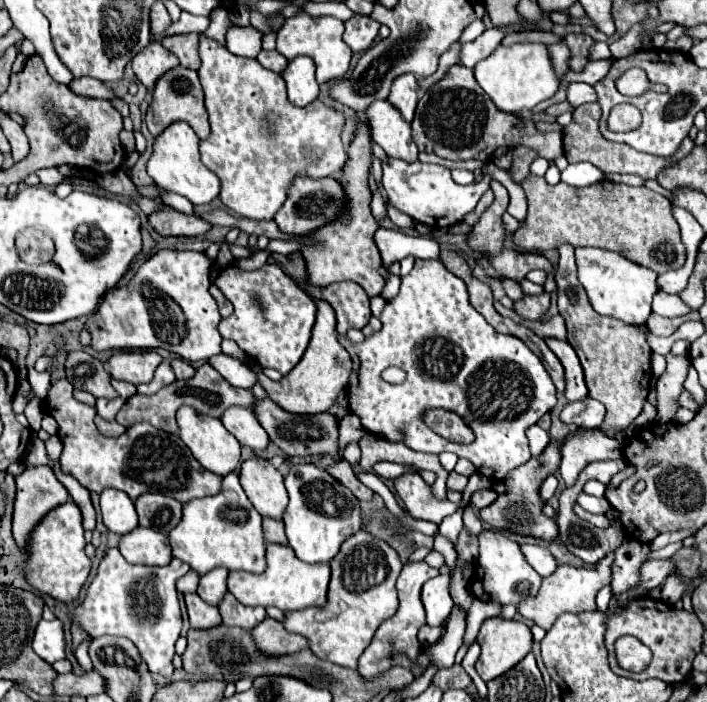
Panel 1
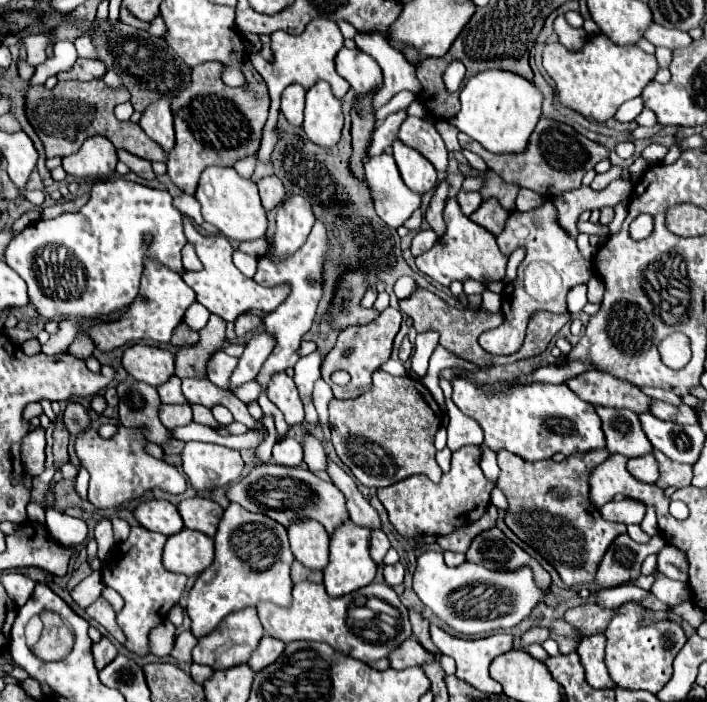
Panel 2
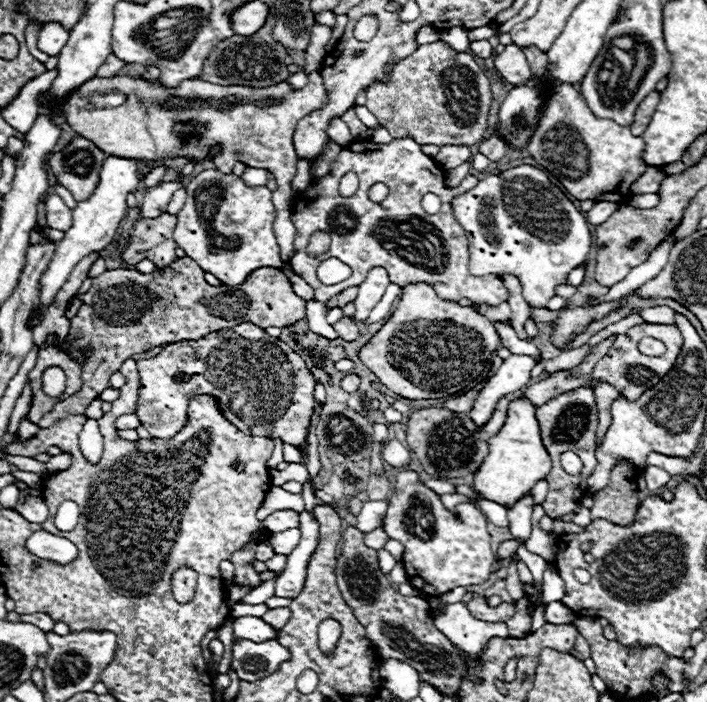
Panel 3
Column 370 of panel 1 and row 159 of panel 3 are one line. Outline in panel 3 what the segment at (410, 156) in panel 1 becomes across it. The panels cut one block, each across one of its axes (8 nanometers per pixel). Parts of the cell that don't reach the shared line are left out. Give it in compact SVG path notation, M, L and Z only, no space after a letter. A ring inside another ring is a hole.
M106 156L106 160L102 162L102 170L100 170L100 180L98 186L94 190L94 194L84 200L78 202L78 206L74 208L74 222L72 228L64 232L64 238L58 242L58 250L54 252L52 262L48 264L48 270L42 276L42 294L40 294L40 304L48 306L54 300L54 294L60 290L60 286L68 280L70 272L74 270L74 266L90 252L98 250L106 250L116 236L116 230L122 222L122 218L126 216L128 204L126 204L126 196L134 194L138 190L138 182L140 182L140 172L138 172L138 160L130 160L130 158L118 158L118 156Z

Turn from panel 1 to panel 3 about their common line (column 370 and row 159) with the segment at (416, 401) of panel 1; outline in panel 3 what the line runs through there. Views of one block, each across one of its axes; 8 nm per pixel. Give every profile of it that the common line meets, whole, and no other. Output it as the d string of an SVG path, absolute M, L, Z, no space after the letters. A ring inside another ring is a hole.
M410 136L394 138L388 144L356 140L350 148L344 148L338 154L326 176L312 180L306 190L294 196L294 202L298 202L292 208L296 238L294 254L288 264L294 274L304 278L314 288L316 300L330 300L342 290L362 284L374 266L386 266L390 280L400 286L428 282L442 300L460 302L462 298L468 298L472 304L498 306L508 300L508 290L498 276L472 276L468 272L468 242L464 230L452 216L450 206L454 196L476 184L478 178L468 174L460 186L446 186L444 170L434 162L434 158L426 156L422 146ZM346 172L354 172L360 180L360 188L348 198L338 192L338 184ZM376 182L384 182L388 186L388 196L380 204L368 198L368 188ZM428 192L442 198L442 208L434 216L426 214L420 204L422 196ZM314 230L326 230L332 236L332 248L322 258L310 258L306 254L306 246ZM326 258L338 258L348 264L352 268L352 276L332 286L322 284L316 270Z

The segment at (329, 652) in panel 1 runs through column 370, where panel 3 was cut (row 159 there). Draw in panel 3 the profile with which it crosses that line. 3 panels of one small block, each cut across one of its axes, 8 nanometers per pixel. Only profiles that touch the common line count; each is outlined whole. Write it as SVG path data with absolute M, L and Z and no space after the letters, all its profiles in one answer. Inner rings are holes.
M536 46L524 48L524 54L530 64L532 76L546 80L552 92L548 92L544 98L542 116L538 118L538 126L528 142L530 156L540 166L544 166L554 178L558 178L566 192L578 200L590 198L594 202L628 202L628 198L632 196L630 182L634 182L634 178L638 178L638 174L648 168L640 160L644 140L640 136L634 136L628 126L618 126L616 122L590 114L578 90L550 76L546 66L548 56ZM608 194L614 194L616 200L608 200Z

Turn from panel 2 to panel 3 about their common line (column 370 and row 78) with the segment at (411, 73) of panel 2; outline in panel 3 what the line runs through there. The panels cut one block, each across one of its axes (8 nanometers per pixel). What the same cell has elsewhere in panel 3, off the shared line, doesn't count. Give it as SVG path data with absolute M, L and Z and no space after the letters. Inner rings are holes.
M48 70L44 74L40 74L38 78L30 80L28 84L22 86L22 90L18 92L18 96L2 110L2 116L4 120L16 128L18 132L28 132L32 128L32 124L36 122L38 118L38 102L36 102L36 96L44 90L48 90L52 86L52 82L56 80L58 76L58 70Z

